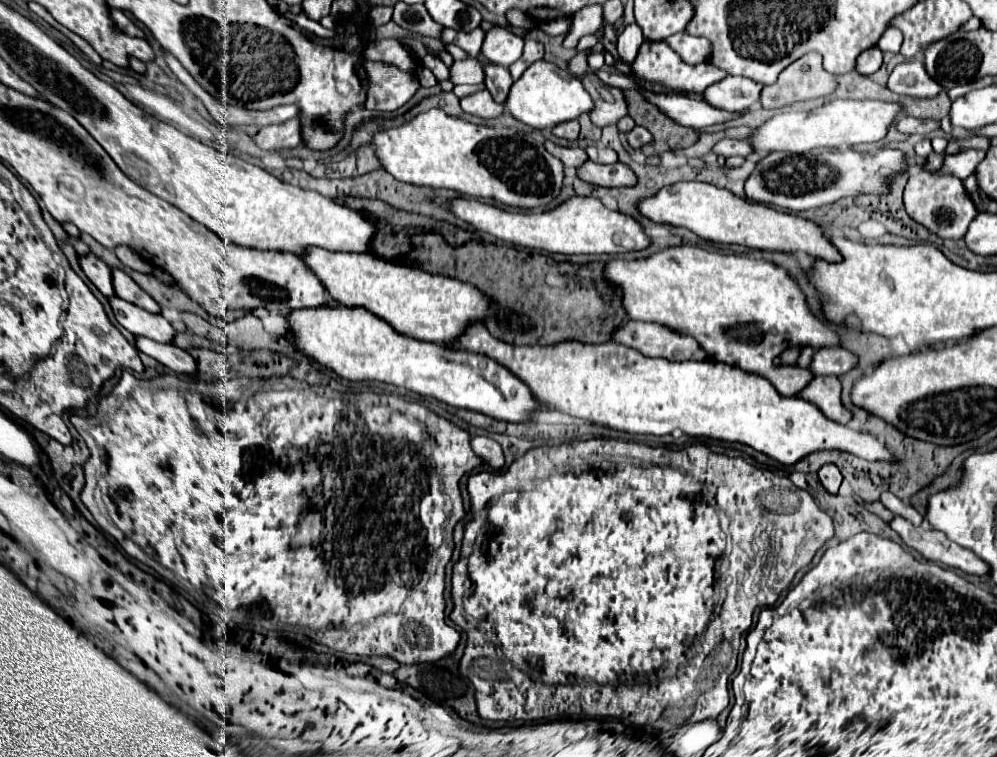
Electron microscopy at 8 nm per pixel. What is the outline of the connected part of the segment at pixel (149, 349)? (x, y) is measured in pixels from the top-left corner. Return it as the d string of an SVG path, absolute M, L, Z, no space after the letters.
M135 337L135 349L157 359L161 365L173 369L175 373L185 373L185 375L191 375L195 373L197 365L195 365L195 359L185 351L185 349L179 349L171 343L157 343L157 341L151 341L147 337Z

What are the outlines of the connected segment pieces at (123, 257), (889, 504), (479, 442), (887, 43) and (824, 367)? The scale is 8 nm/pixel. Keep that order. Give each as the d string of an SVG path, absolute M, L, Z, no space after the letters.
M127 245L115 247L113 251L115 251L115 255L119 257L119 261L121 261L123 265L131 267L133 271L139 271L139 273L147 273L147 275L151 275L151 273L153 273L153 265L151 265L151 263L145 263L145 261L141 259L141 255L137 255L137 253L135 253L133 249L129 249Z
M885 493L885 495L881 495L881 503L891 511L891 513L895 513L895 515L899 515L899 517L905 517L907 521L911 521L913 525L921 525L923 523L923 517L911 507L911 505L905 505L901 499L897 499L895 495L889 495L889 493Z
M473 437L471 439L471 447L473 451L483 457L493 469L501 469L503 463L505 463L505 455L503 455L503 449L497 441L493 441L491 437Z
M889 29L889 31L885 31L885 33L883 33L883 37L879 39L877 47L879 47L881 51L899 53L899 49L901 49L901 43L903 43L903 35L901 35L899 31L895 31L895 29Z
M823 347L823 349L817 349L815 355L813 355L813 367L811 373L813 375L845 375L849 373L851 369L855 369L859 363L857 355L847 351L847 349L841 349L841 347Z

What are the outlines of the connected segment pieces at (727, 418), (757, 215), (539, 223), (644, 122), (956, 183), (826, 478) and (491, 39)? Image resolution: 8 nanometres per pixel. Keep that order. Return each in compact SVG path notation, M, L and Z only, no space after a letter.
M473 323L453 347L481 351L497 359L497 363L505 363L551 409L611 429L647 435L669 435L673 429L681 429L691 437L739 441L773 457L781 465L795 465L803 457L825 449L845 451L865 461L897 463L895 455L875 435L835 423L805 399L781 397L765 377L713 359L671 363L667 359L645 357L615 341L603 345L561 343L557 347L517 347L495 339L481 323Z
M675 183L663 187L655 197L639 203L639 211L655 223L669 223L675 227L685 227L707 241L717 241L725 245L743 245L747 249L761 251L783 251L783 253L807 253L815 259L829 263L839 263L843 257L837 247L827 239L825 231L799 215L777 211L765 203L751 203L743 197L733 195L727 189L709 183Z
M577 197L569 199L553 211L545 213L511 213L493 205L479 203L475 199L455 199L449 203L451 211L477 227L479 231L491 233L501 241L511 245L539 249L549 253L563 253L563 255L589 255L589 253L629 253L629 251L643 251L651 245L651 239L645 235L643 225L635 221L631 215L621 211L613 211L605 207L595 197Z
M625 91L625 99L629 99L629 115L633 121L641 127L645 127L651 135L653 141L641 151L651 157L651 155L663 155L667 151L677 151L691 147L697 141L697 131L689 127L681 127L673 123L669 117L661 115L657 109L653 109L641 95L639 91Z
M911 171L905 187L905 209L911 219L927 227L931 233L943 239L961 239L967 233L969 223L977 217L977 209L967 195L963 183L953 175L935 175L925 171Z
M823 465L823 467L819 469L819 479L821 479L823 487L825 487L831 495L837 495L839 485L841 485L841 481L843 481L843 475L841 475L841 471L839 471L835 465Z
M495 27L495 29L487 31L481 53L491 63L501 65L501 67L509 67L523 55L523 37L511 33L503 27Z

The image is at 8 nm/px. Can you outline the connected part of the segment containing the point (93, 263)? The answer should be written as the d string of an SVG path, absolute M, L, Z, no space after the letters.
M93 253L79 257L79 265L83 269L83 273L87 275L87 279L105 295L105 297L113 297L113 283L111 283L111 269Z

